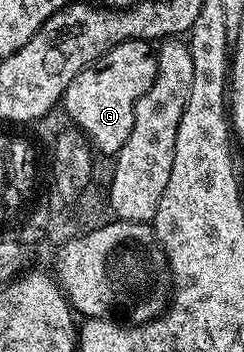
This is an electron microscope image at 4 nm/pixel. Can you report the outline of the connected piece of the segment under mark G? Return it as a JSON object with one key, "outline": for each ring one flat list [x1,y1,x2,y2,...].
{"outline":[[147,40,122,42,91,63,69,84,63,94,62,109,67,109,71,122,83,133,101,155,114,156,129,140,135,123,135,105,149,90,157,76,156,51]]}

